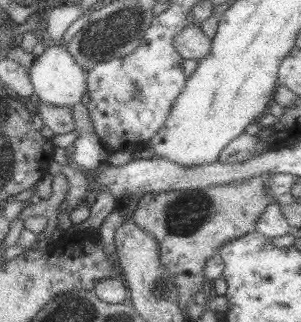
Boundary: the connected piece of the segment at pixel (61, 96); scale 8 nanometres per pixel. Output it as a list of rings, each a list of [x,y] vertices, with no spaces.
[[[52,45],[42,54],[35,56],[30,75],[32,75],[34,90],[39,102],[44,104],[74,108],[87,93],[88,73],[63,45]]]

